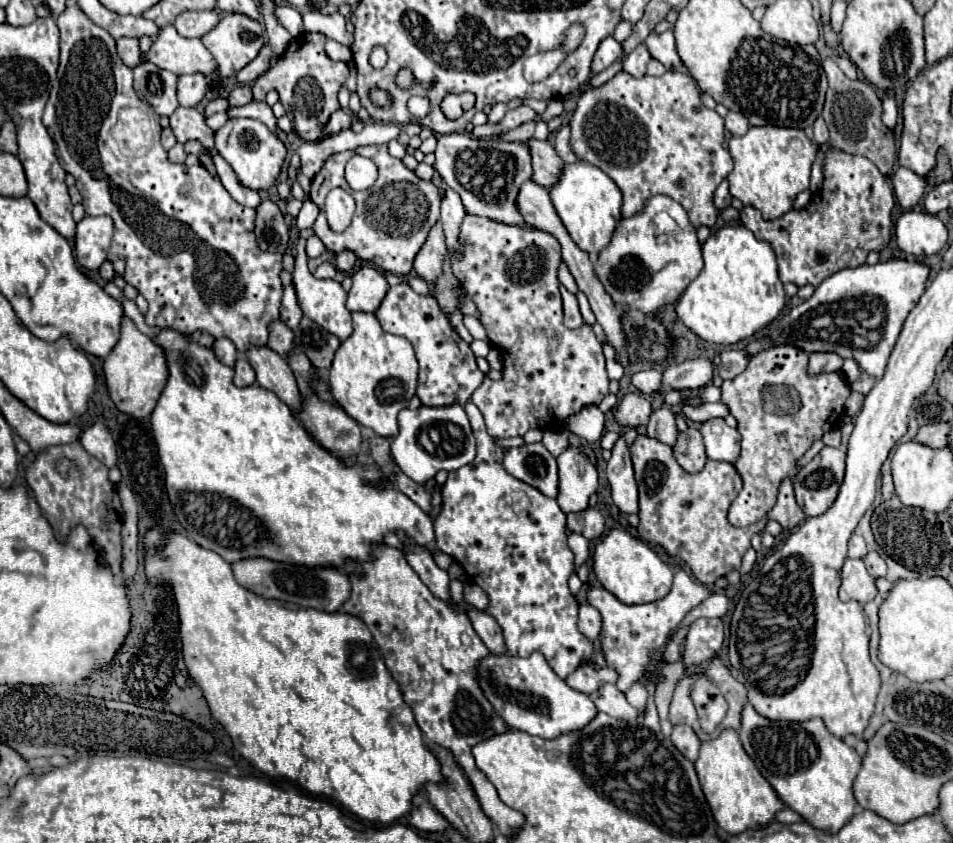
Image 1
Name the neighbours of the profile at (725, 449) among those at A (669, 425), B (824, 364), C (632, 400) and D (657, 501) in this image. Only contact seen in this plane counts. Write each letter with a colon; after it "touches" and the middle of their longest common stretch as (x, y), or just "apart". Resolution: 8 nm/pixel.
A: apart
B: apart
C: apart
D: touches (722, 460)

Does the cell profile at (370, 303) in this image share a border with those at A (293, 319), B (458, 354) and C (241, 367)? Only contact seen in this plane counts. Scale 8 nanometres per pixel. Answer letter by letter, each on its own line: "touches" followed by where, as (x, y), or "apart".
A: apart
B: touches (382, 299)
C: apart

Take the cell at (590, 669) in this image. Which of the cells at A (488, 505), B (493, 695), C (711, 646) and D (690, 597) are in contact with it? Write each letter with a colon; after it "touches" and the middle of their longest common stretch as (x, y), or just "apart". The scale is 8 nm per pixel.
A: touches (578, 665)
B: touches (576, 689)
C: apart
D: touches (615, 671)

